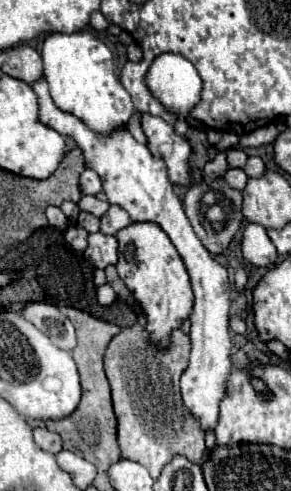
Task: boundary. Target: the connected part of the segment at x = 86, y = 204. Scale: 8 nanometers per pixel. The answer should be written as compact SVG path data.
M83 195L81 201L79 201L79 209L83 211L89 211L97 217L101 217L107 209L109 209L109 203L103 201L103 199L97 199L97 197L89 197L89 195Z

